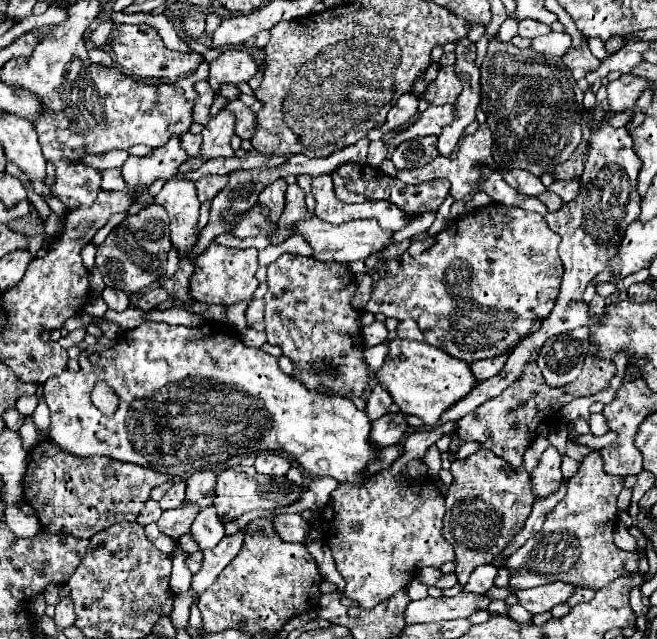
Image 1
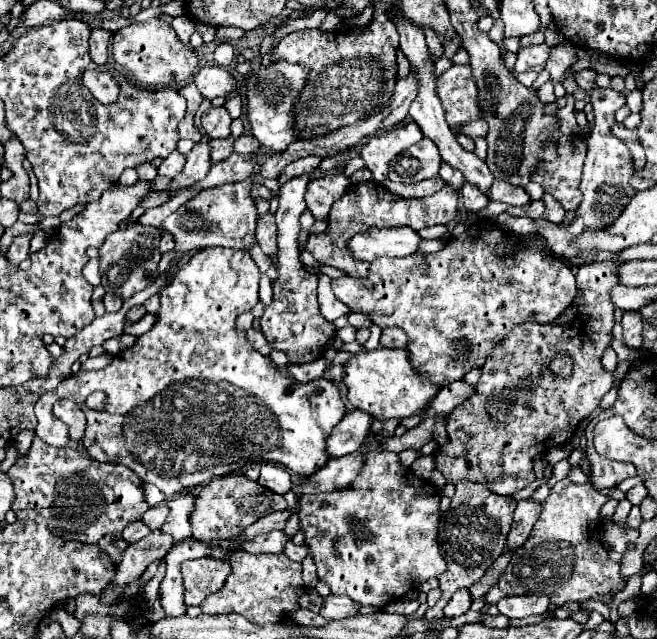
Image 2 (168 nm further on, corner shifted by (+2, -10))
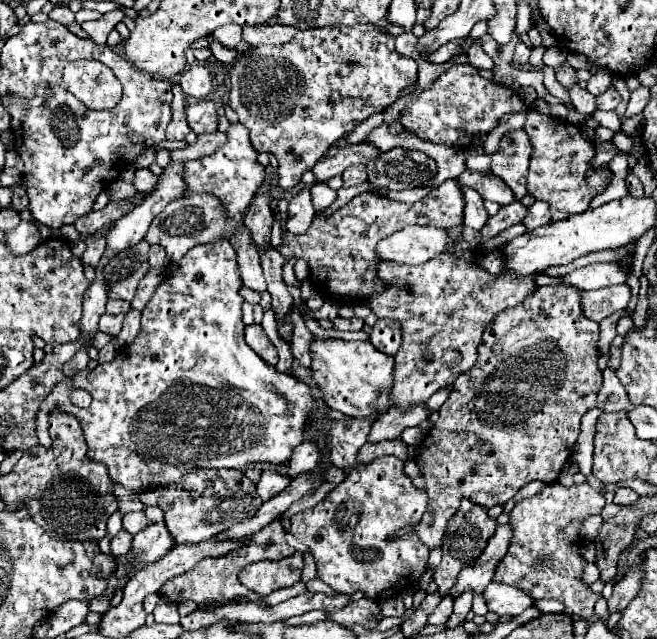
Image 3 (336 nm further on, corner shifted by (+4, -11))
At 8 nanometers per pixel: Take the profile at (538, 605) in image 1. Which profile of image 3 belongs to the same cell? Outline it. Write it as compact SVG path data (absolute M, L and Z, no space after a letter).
M490 583L484 591L484 599L486 599L488 611L494 611L502 617L520 615L524 609L528 609L534 603L534 599L530 599L524 591L518 591L502 583Z

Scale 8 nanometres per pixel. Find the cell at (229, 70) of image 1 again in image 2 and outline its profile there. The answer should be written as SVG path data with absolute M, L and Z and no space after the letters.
M204 66L194 74L194 84L198 86L200 94L208 100L226 98L234 90L238 90L238 78L222 68L222 66Z

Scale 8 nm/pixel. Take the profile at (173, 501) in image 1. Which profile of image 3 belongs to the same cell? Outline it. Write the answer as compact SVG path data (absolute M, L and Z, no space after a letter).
M142 511L126 513L122 517L122 529L128 531L130 535L136 535L138 531L142 531L142 527L146 527L146 515L142 515Z

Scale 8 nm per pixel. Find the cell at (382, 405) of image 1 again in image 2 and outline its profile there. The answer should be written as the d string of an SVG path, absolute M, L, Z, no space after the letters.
M352 410L346 414L340 426L336 426L332 432L332 438L328 438L328 450L332 450L332 458L360 450L366 438L372 434L372 422L374 418L364 410Z

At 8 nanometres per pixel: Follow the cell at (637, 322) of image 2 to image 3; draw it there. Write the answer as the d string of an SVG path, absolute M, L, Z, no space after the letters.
M618 335L614 339L614 343L610 345L610 357L608 357L608 369L612 369L612 371L616 371L620 365L620 347L622 347L622 337Z

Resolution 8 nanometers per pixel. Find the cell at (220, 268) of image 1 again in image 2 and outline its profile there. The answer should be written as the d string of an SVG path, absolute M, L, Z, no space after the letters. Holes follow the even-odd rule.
M216 246L216 248L204 248L200 250L200 254L196 254L188 264L184 264L184 268L174 276L172 284L168 284L162 292L160 292L160 310L156 312L158 316L158 322L156 326L142 334L136 344L128 350L124 350L120 356L114 356L112 362L98 370L98 372L84 372L84 374L72 374L70 378L62 380L62 384L56 388L56 390L50 390L50 392L44 392L40 396L40 400L36 402L36 418L38 418L38 426L36 426L36 436L42 438L46 444L50 446L56 446L56 448L66 448L70 444L70 434L68 434L68 426L64 426L64 422L60 418L56 418L52 414L52 406L54 402L62 400L62 398L68 398L72 402L76 402L82 412L86 414L86 420L88 420L88 426L86 426L86 432L84 432L84 438L82 438L82 448L90 454L92 460L98 460L98 462L112 462L112 464L124 464L128 466L130 470L134 470L140 478L144 478L146 484L154 484L158 486L166 496L172 496L172 494L178 494L178 492L188 492L200 484L206 484L208 480L212 480L214 476L224 476L224 474L230 474L230 472L238 472L242 466L248 466L248 464L258 464L258 462L276 462L276 464L282 464L286 468L290 468L292 472L308 478L312 476L314 472L318 472L322 466L326 466L332 458L330 454L326 452L326 440L328 436L332 434L332 430L338 426L338 422L344 418L346 414L346 408L344 408L344 402L338 394L338 388L324 380L324 378L318 378L310 384L300 384L296 382L288 372L276 368L268 356L262 356L260 352L252 350L252 346L248 344L246 340L246 332L240 332L236 330L234 322L236 322L236 316L240 316L242 312L248 312L252 310L256 304L258 304L258 280L260 280L260 270L258 266L254 264L254 260L250 258L248 252L244 250L234 250L234 248L222 248L222 246ZM94 390L102 390L106 392L106 408L102 414L90 410L82 400L86 400L88 394L92 394Z

